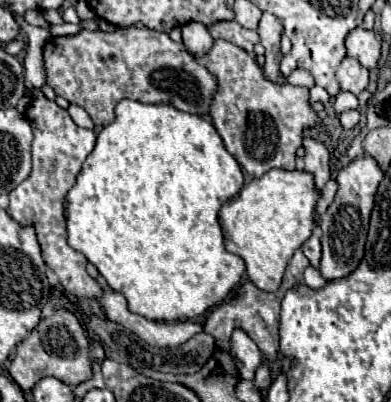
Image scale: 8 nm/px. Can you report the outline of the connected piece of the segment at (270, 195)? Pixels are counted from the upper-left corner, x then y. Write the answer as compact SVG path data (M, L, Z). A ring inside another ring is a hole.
M269 170L265 176L251 180L233 200L227 200L219 212L225 248L245 260L249 280L267 292L281 284L287 262L293 252L311 236L313 210L319 200L313 176L307 172Z

